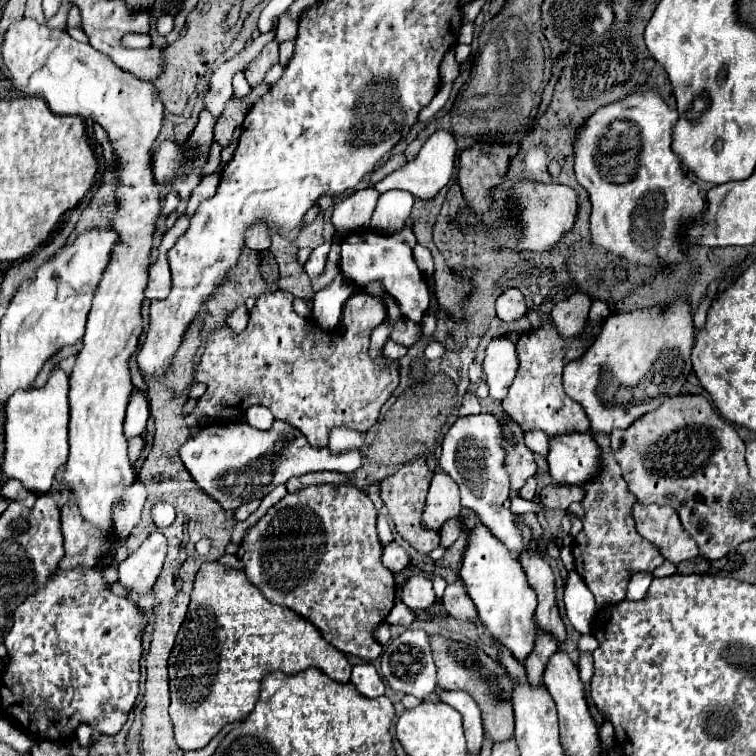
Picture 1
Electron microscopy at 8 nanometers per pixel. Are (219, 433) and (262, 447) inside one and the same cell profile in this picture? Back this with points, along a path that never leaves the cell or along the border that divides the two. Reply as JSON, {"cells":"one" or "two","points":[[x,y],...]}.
{"cells":"one","points":[[240,440]]}

